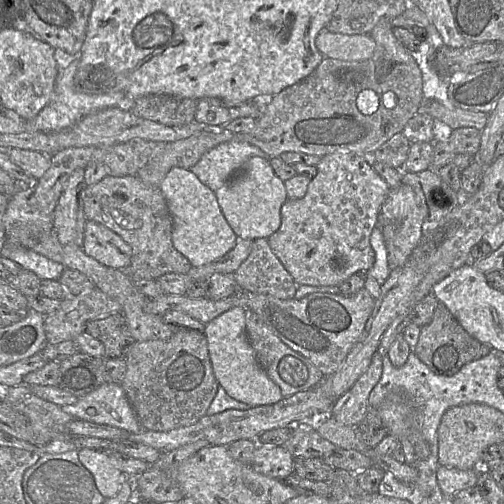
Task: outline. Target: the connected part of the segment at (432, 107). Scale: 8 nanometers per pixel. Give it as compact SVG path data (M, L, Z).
M422 100L419 111L429 114L449 125L453 130L461 127L473 127L483 130L489 114L484 112L463 110L453 106L445 106L436 100Z

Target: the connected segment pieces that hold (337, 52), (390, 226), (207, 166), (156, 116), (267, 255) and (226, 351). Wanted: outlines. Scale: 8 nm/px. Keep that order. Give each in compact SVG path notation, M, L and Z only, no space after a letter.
M326 28L319 32L315 44L324 57L343 61L369 59L376 47L370 34L347 35L333 33Z
M402 183L395 189L390 188L378 216L378 226L382 226L391 271L408 261L428 227L426 217L427 208L418 204L415 192L409 185Z
M231 140L218 144L203 154L199 161L190 168L190 171L215 192L253 156L270 159L255 145L246 141Z
M147 94L136 98L129 111L164 125L181 126L194 121L197 101L166 94Z
M267 238L252 241L248 257L234 272L238 290L288 300L295 296L297 284L273 253Z
M233 307L205 324L204 334L208 342L213 372L217 382L233 399L250 407L274 404L283 396L279 386L260 366L255 351L248 341L245 311L242 307Z

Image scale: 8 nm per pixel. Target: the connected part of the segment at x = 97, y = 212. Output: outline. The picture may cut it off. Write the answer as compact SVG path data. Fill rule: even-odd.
M108 174L83 193L86 220L98 222L118 234L132 249L128 267L119 269L133 280L156 280L165 273L187 274L192 265L172 243L172 216L160 187L147 185L137 175Z

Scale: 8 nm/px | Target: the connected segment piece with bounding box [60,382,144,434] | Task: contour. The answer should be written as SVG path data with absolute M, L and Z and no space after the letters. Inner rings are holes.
M106 382L75 404L60 406L73 418L138 434L144 430L120 384Z

